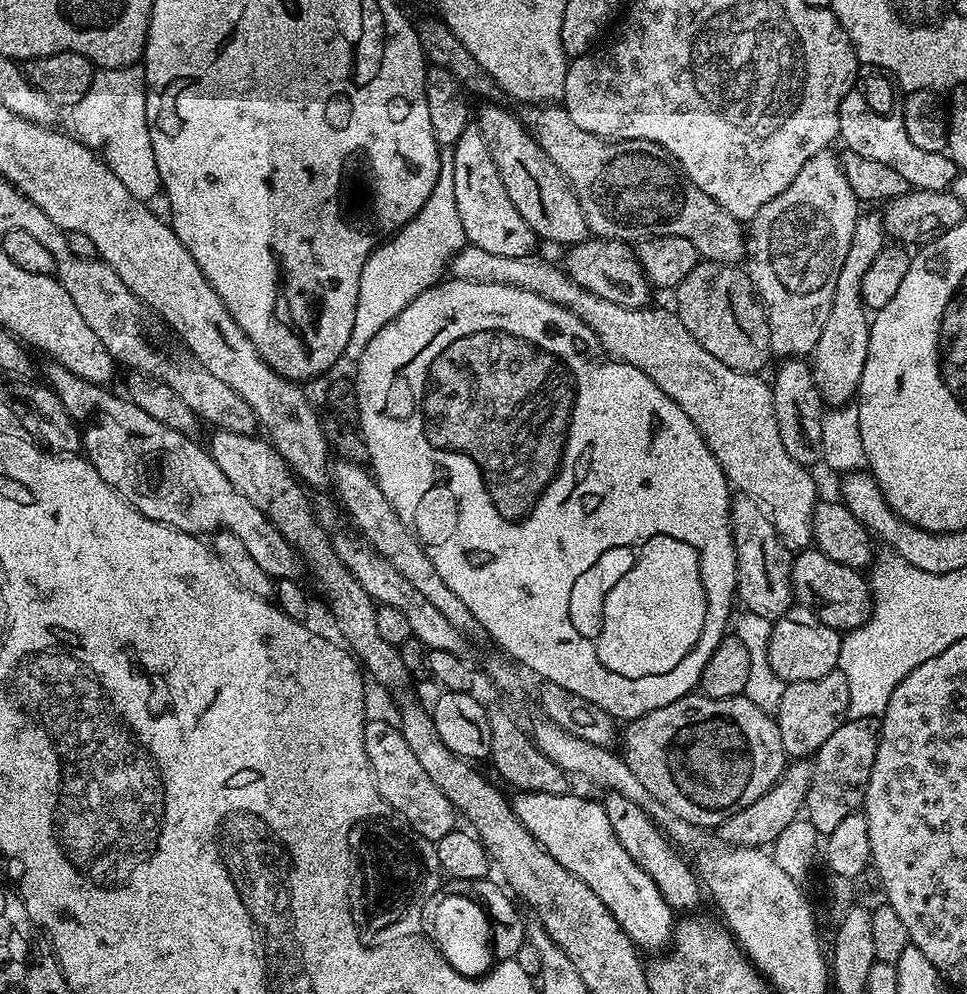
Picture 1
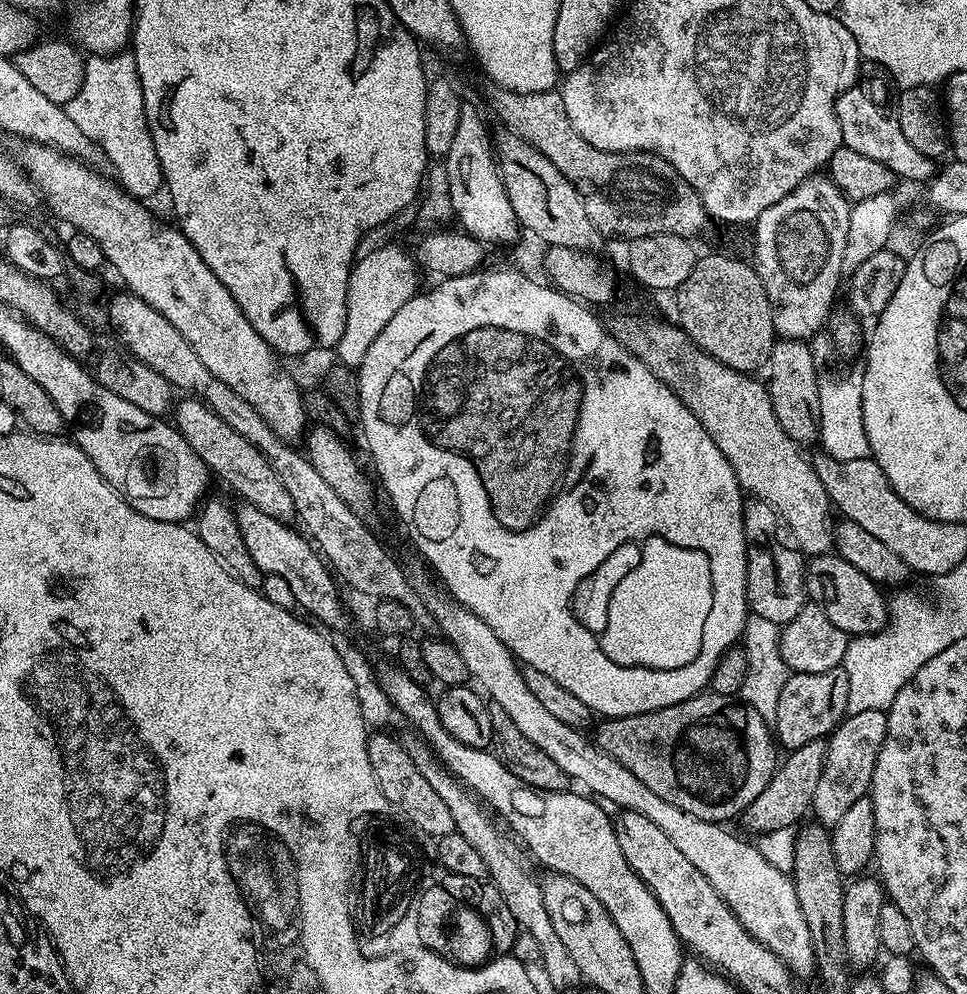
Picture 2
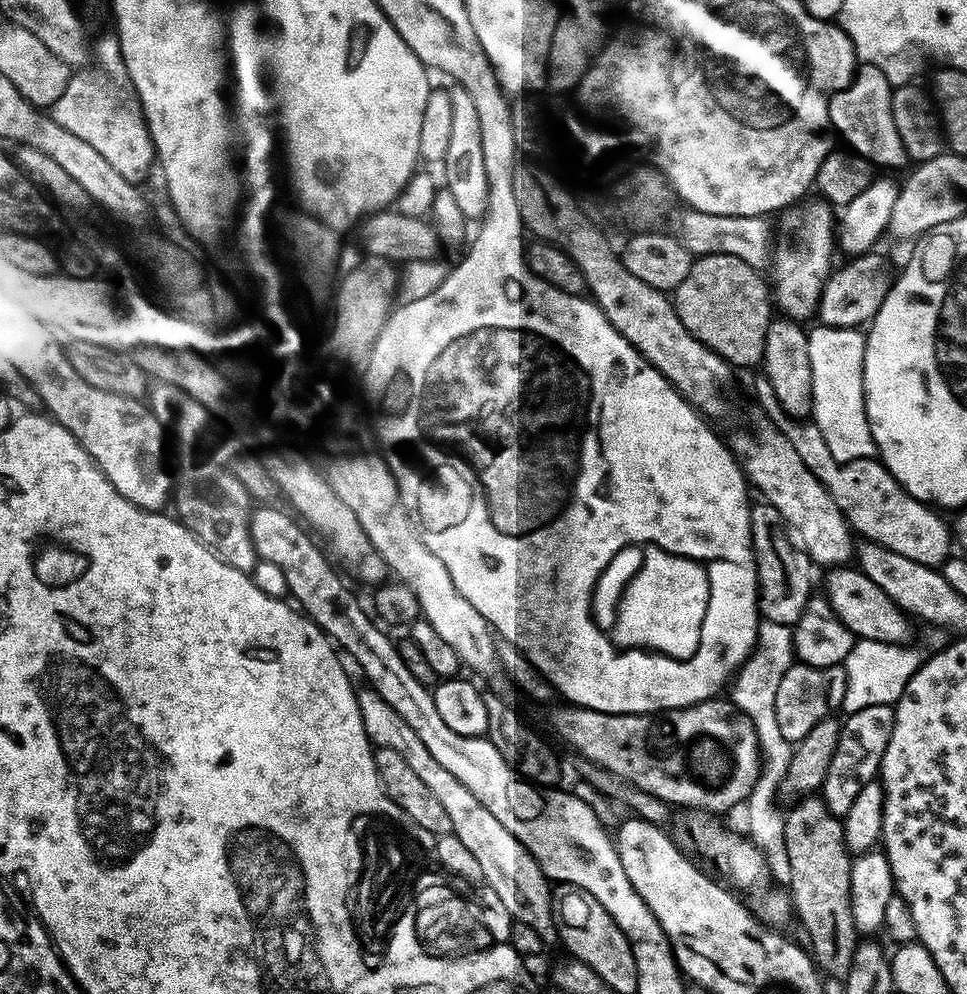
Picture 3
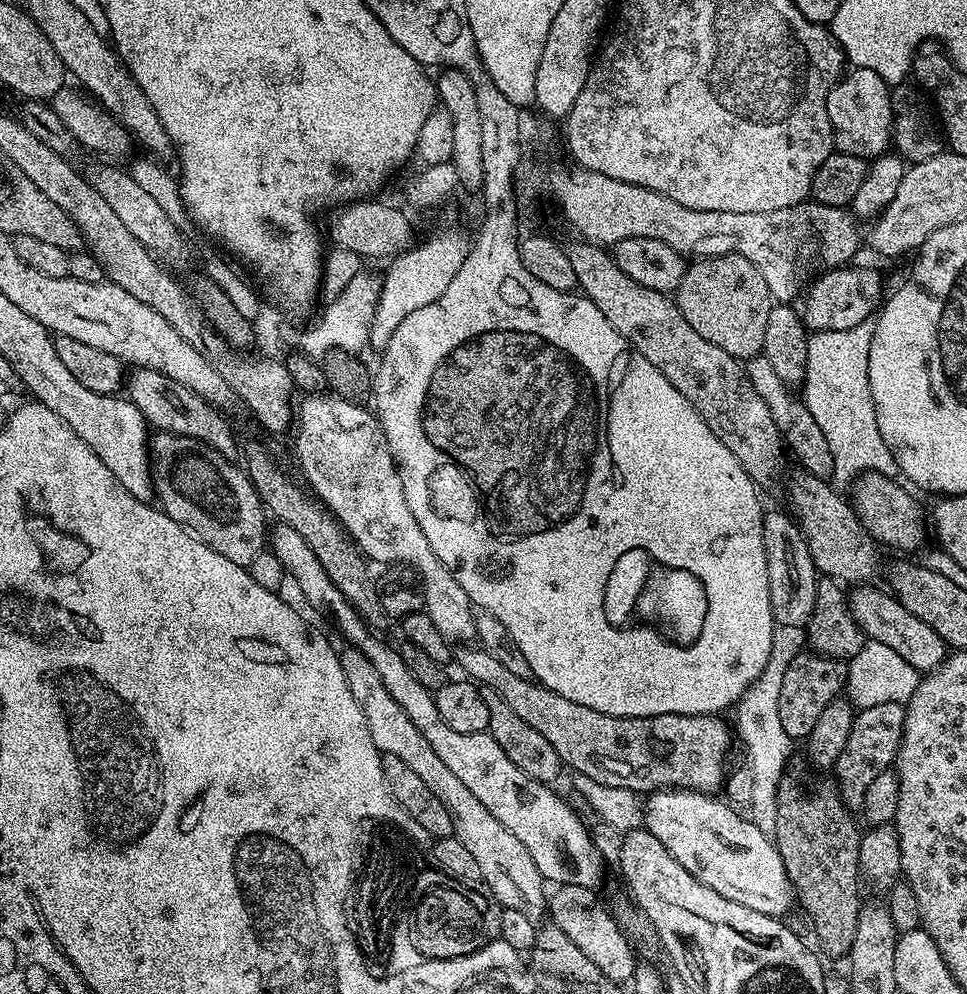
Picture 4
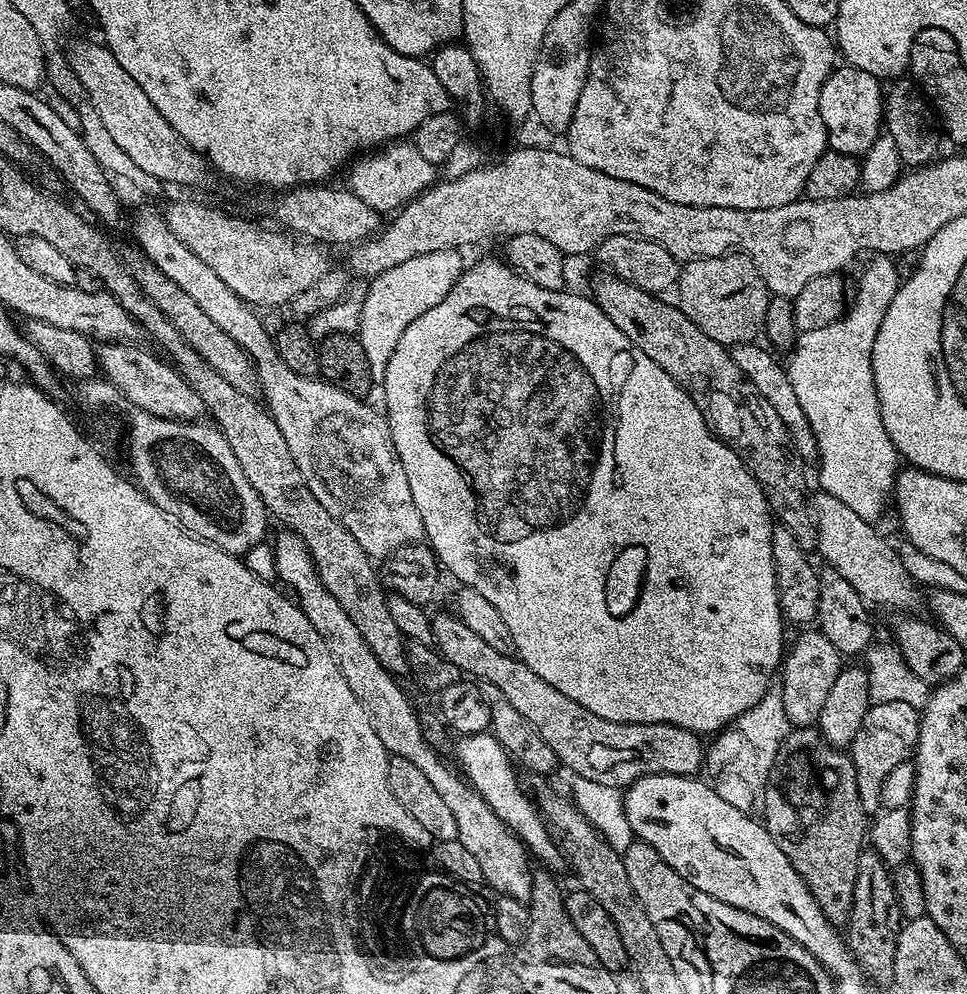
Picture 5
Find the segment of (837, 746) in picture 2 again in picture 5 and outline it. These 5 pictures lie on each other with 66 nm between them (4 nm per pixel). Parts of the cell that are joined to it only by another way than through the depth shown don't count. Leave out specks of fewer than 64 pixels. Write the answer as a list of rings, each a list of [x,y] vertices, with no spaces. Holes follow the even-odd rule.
[[[882,702],[872,704],[866,718],[862,718],[862,730],[858,730],[858,738],[854,738],[850,755],[858,782],[858,798],[865,813],[881,811],[882,782],[886,782],[886,774],[915,753],[921,715],[921,709],[910,706],[910,702]]]

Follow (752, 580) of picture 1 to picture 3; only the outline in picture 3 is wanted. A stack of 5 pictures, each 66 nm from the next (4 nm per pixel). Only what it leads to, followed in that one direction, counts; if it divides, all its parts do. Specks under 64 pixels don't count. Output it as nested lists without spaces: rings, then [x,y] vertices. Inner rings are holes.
[[[767,502],[759,503],[755,503],[751,510],[751,532],[759,578],[760,614],[770,622],[794,626],[798,618],[802,618],[808,599],[814,592],[814,565],[808,553],[782,532],[784,523],[778,510]]]

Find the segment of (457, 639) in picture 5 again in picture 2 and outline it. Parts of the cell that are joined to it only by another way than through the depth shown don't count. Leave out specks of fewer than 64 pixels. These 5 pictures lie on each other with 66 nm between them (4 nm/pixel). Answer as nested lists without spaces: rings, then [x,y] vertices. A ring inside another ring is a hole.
[[[711,690],[691,696],[674,706],[637,716],[604,718],[599,722],[600,725],[595,725],[594,741],[602,751],[626,766],[626,770],[630,770],[638,782],[650,786],[654,794],[700,819],[717,822],[728,822],[726,820],[732,820],[735,816],[737,819],[752,805],[754,798],[766,790],[778,767],[778,748],[774,743],[773,729],[758,714],[758,710],[740,698],[719,696]]]

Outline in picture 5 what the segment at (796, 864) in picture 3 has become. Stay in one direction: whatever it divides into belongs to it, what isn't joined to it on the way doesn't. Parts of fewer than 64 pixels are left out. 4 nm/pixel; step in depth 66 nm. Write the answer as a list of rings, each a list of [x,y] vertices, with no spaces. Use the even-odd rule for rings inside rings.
[[[819,727],[792,728],[780,744],[762,791],[764,816],[762,823],[778,842],[782,854],[790,858],[790,866],[798,870],[802,882],[814,894],[814,902],[831,924],[847,925],[854,906],[855,879],[858,878],[860,853],[866,848],[866,833],[870,827],[862,802],[858,798],[858,782],[854,774],[854,762],[843,748],[827,744]]]

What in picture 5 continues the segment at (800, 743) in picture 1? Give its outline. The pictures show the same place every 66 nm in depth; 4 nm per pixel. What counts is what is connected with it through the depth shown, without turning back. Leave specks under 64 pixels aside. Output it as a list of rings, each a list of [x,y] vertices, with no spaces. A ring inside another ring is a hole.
[[[804,630],[796,641],[787,645],[782,667],[778,672],[778,689],[782,696],[783,709],[792,728],[811,728],[822,714],[826,697],[834,687],[842,667],[840,651],[818,630]]]

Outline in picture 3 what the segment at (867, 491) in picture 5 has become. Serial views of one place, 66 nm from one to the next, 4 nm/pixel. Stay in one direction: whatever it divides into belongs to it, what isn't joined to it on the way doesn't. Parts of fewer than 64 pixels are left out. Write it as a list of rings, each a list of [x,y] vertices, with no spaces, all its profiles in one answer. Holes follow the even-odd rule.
[[[829,328],[821,336],[809,335],[810,370],[812,371],[811,419],[822,430],[830,454],[837,464],[852,460],[871,460],[877,455],[874,434],[868,425],[864,401],[864,342],[863,331],[856,328]]]

